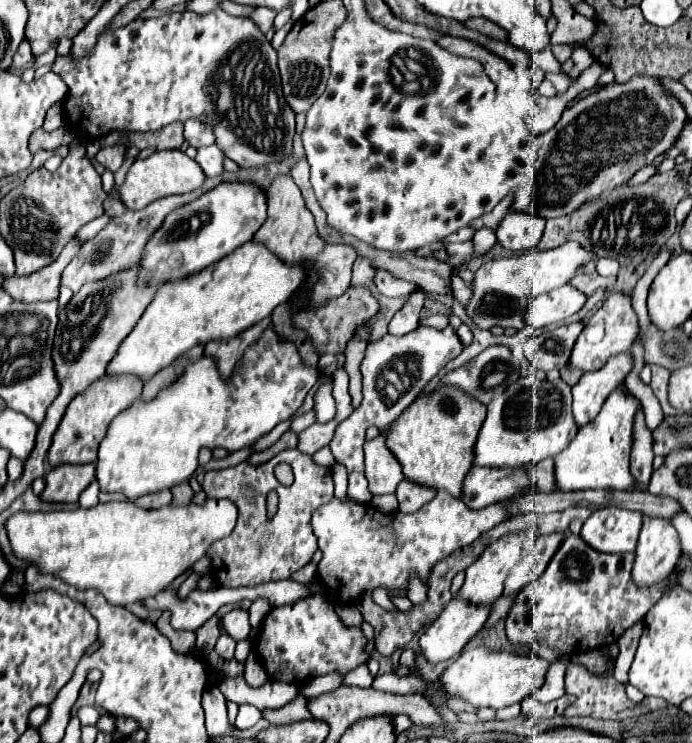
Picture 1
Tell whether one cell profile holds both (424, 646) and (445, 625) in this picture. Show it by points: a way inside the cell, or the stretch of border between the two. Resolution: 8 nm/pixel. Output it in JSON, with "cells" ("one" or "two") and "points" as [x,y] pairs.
{"cells":"one","points":[[432,643]]}

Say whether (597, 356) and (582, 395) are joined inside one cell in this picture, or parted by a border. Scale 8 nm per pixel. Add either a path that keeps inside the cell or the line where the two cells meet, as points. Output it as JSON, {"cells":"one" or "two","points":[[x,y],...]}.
{"cells":"two","points":[[584,374],[591,371],[598,371],[601,367],[605,366],[605,363],[607,363],[607,361],[611,357],[614,357],[619,353],[629,352]]}

